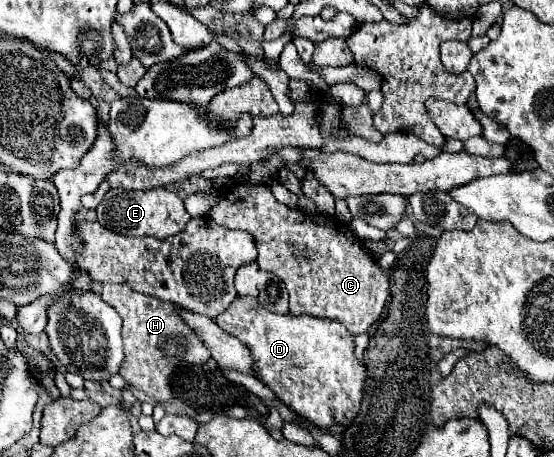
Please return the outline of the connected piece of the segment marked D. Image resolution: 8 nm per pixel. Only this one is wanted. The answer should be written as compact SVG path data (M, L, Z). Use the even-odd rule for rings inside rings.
M237 297L215 321L223 331L237 337L243 345L249 347L253 363L255 363L253 365L255 377L265 387L269 387L275 393L275 397L281 403L285 403L289 409L307 417L319 427L331 427L333 423L341 423L341 421L351 423L357 417L361 399L363 399L367 369L355 359L353 335L343 325L339 325L337 321L317 319L311 315L299 315L299 317L277 315L257 305L257 301L251 297Z

